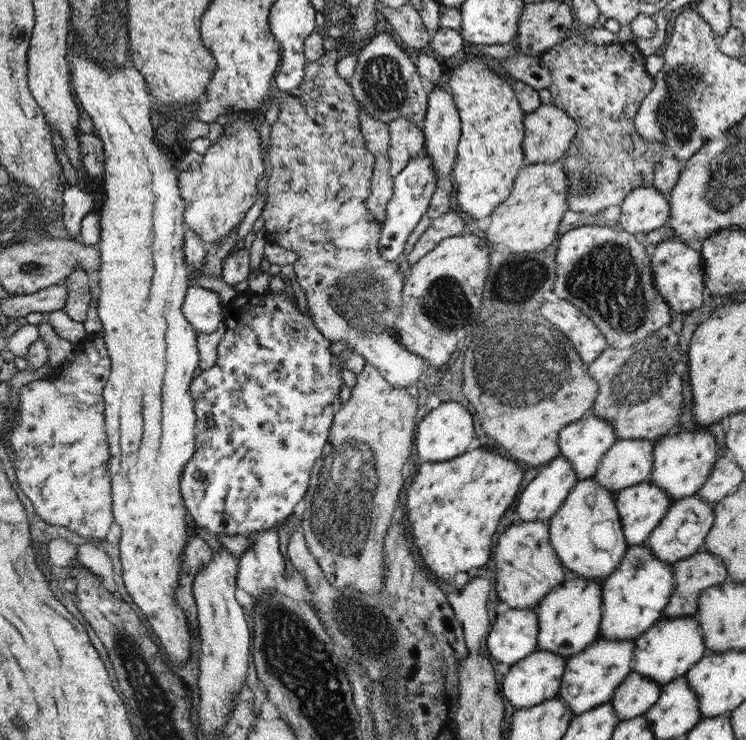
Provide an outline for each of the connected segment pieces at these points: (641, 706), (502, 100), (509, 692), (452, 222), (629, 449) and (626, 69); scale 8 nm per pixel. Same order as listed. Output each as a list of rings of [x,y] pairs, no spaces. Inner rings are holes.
[[[630,671],[613,691],[610,701],[619,721],[643,715],[659,698],[660,687],[641,673]]]
[[[467,55],[448,76],[445,82],[452,94],[457,112],[461,121],[460,137],[456,144],[456,158],[451,175],[451,182],[455,183],[455,200],[459,210],[465,212],[476,221],[489,216],[493,209],[501,204],[513,188],[514,178],[524,165],[524,156],[521,146],[523,140],[524,112],[520,109],[519,101],[513,92],[509,80],[500,77],[491,67],[491,61],[485,57]]]
[[[537,649],[515,664],[501,670],[500,694],[517,709],[549,700],[558,694],[565,665],[566,659],[561,655]]]
[[[447,211],[431,219],[430,225],[419,236],[409,254],[407,254],[407,263],[415,264],[425,254],[429,253],[440,240],[444,238],[459,235],[465,232],[465,226],[456,211]]]
[[[616,439],[601,457],[591,479],[613,494],[647,481],[653,466],[653,447],[649,439]]]
[[[575,34],[551,46],[541,53],[539,58],[550,70],[552,76],[547,88],[550,92],[550,103],[565,111],[578,126],[566,150],[566,155],[562,158],[563,168],[568,178],[566,192],[568,210],[594,214],[607,206],[620,204],[625,195],[634,188],[651,186],[654,164],[662,157],[663,150],[661,144],[644,141],[634,127],[634,118],[640,102],[654,85],[652,76],[644,69],[644,56],[635,42],[594,45],[586,43]]]

